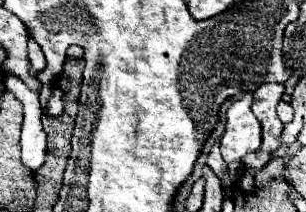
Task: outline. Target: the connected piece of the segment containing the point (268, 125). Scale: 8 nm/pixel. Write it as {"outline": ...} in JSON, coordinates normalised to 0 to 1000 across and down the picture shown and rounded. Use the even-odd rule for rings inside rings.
{"outline":[[[866,392],[827,439],[827,458],[833,458],[827,533],[859,599],[859,675],[853,675],[846,722],[794,750],[801,778],[859,788],[859,769],[873,769],[899,731],[899,712],[918,693],[912,646],[925,618],[925,580],[912,571],[912,552],[899,533],[899,505],[918,476],[918,448],[925,448],[925,401],[912,401],[912,392]]]}

